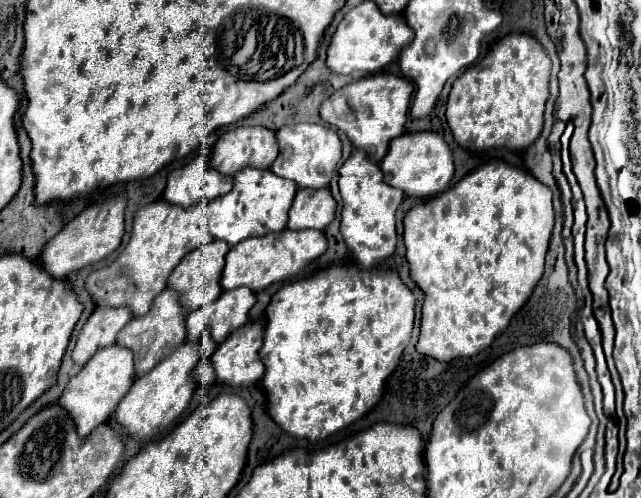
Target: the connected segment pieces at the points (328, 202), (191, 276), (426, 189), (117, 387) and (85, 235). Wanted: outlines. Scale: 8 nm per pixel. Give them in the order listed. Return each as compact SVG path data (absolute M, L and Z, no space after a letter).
M300 188L288 214L288 228L324 230L336 214L336 200L328 188Z
M212 240L206 246L200 246L196 250L192 250L190 254L186 254L180 264L174 268L174 272L168 278L168 286L176 288L176 292L180 292L180 302L184 304L186 312L192 312L204 304L210 304L212 300L216 300L216 296L220 296L222 286L220 286L220 274L224 268L224 258L228 254L230 246L224 240Z
M404 132L402 136L390 142L388 154L380 162L380 168L388 184L400 188L406 196L414 198L428 198L442 194L454 176L452 152L444 142L444 138L438 136L436 132Z
M114 344L114 346L98 350L90 358L90 362L66 384L64 394L60 396L58 402L64 408L68 408L70 416L76 420L76 430L84 438L98 424L106 422L112 416L118 402L128 394L132 382L134 382L134 356L128 348Z
M116 194L114 198L96 202L96 204L88 206L84 212L80 212L42 250L44 270L50 276L62 280L70 272L78 272L80 268L84 268L88 264L94 264L94 262L106 258L108 254L112 254L120 246L120 242L122 242L122 234L124 234L124 208L126 208L126 198L122 194Z

